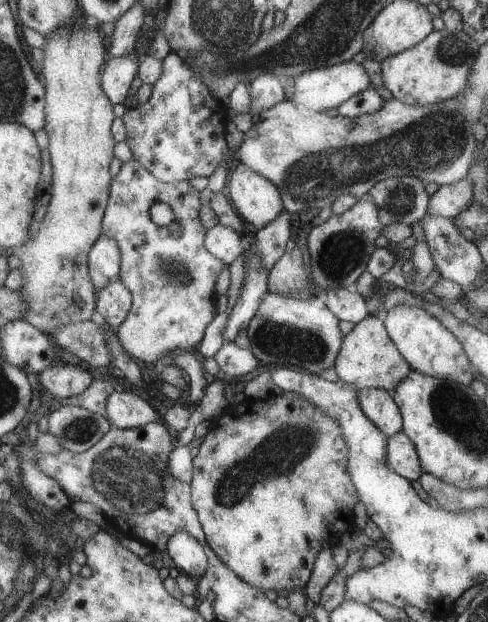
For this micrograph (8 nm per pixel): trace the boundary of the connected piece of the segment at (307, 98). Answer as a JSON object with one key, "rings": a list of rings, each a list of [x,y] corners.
{"rings":[[[351,60],[330,67],[310,70],[294,77],[294,92],[291,101],[300,107],[305,107],[308,111],[325,113],[326,110],[337,108],[353,95],[359,94],[369,87],[370,83],[363,65]]]}

